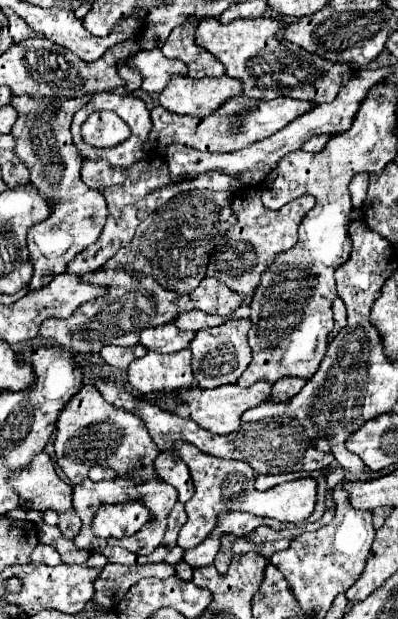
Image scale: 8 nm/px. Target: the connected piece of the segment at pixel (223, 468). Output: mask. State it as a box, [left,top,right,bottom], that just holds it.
[177,441,317,549]

